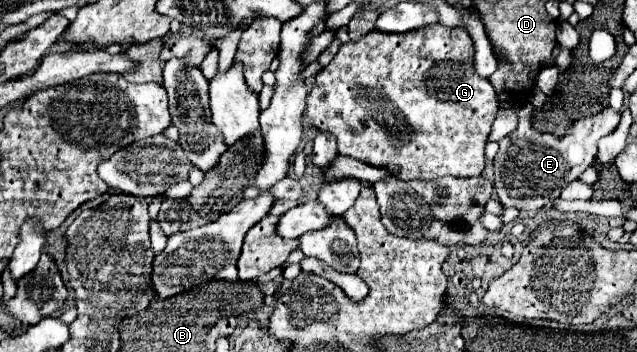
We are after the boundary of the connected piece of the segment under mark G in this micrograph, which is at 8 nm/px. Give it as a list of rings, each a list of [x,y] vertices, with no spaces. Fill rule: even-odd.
[[[429,24],[427,28],[417,28],[415,32],[403,32],[403,34],[387,34],[387,32],[371,30],[361,40],[343,44],[339,48],[339,52],[335,54],[335,58],[317,74],[315,88],[309,92],[309,98],[307,98],[309,122],[313,126],[317,126],[319,130],[331,132],[337,138],[339,154],[351,156],[355,160],[361,160],[361,162],[377,166],[377,168],[395,170],[395,172],[399,172],[401,180],[417,180],[417,178],[437,180],[441,176],[455,176],[455,178],[479,176],[485,168],[485,144],[487,144],[487,136],[491,132],[491,124],[499,112],[499,100],[497,100],[497,94],[495,94],[491,82],[481,78],[475,72],[473,56],[475,56],[475,46],[465,28],[447,28],[443,24]]]

